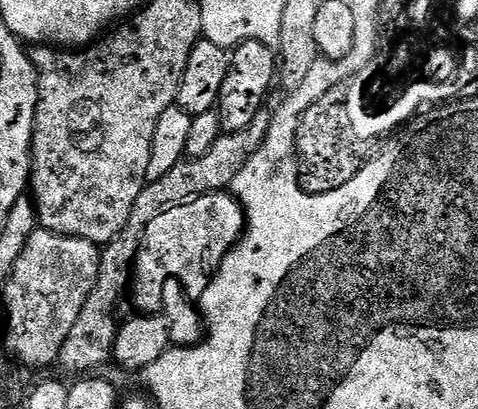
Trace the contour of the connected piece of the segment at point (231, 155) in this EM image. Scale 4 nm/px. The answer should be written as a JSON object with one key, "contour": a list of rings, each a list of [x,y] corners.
{"contour":[[[267,109],[260,110],[258,116],[242,132],[233,134],[221,133],[218,140],[214,140],[214,148],[206,152],[206,156],[197,158],[185,157],[179,162],[162,180],[148,182],[144,191],[134,200],[134,212],[130,212],[130,220],[122,233],[107,243],[100,252],[100,271],[95,288],[90,292],[88,302],[82,308],[82,316],[78,324],[70,332],[66,344],[62,346],[62,352],[58,359],[58,366],[70,373],[72,376],[84,376],[89,372],[96,372],[104,361],[112,358],[112,349],[116,343],[116,332],[118,321],[112,315],[112,306],[120,302],[120,297],[125,297],[130,286],[130,275],[136,264],[136,253],[140,250],[140,239],[144,228],[162,212],[166,212],[171,206],[179,206],[202,194],[214,194],[224,192],[232,185],[232,181],[242,172],[246,160],[258,152],[260,145],[266,140],[268,129],[272,123],[272,115]]]}

